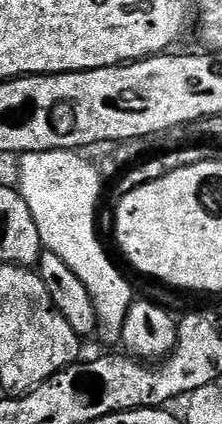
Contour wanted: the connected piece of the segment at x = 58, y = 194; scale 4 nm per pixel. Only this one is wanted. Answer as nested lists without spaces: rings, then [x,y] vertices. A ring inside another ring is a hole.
[[[54,149],[53,151],[41,151],[40,153],[24,153],[18,158],[19,182],[17,188],[19,194],[29,203],[29,209],[33,211],[33,219],[37,223],[37,231],[41,231],[43,248],[46,252],[55,253],[85,283],[91,298],[95,303],[95,310],[99,316],[99,325],[104,329],[103,337],[107,341],[118,342],[120,340],[123,324],[127,312],[131,310],[131,302],[136,300],[137,293],[131,290],[127,277],[111,262],[103,241],[99,238],[99,229],[95,226],[95,216],[99,213],[99,196],[103,193],[103,177],[100,166],[94,161],[86,161],[82,152],[74,149]]]

